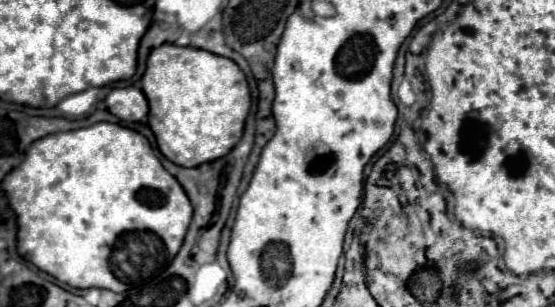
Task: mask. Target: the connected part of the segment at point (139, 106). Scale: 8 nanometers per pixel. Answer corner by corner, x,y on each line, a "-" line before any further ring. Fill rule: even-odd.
134,86
114,88
106,96
106,106
122,122
140,122
148,116
148,100
144,92

